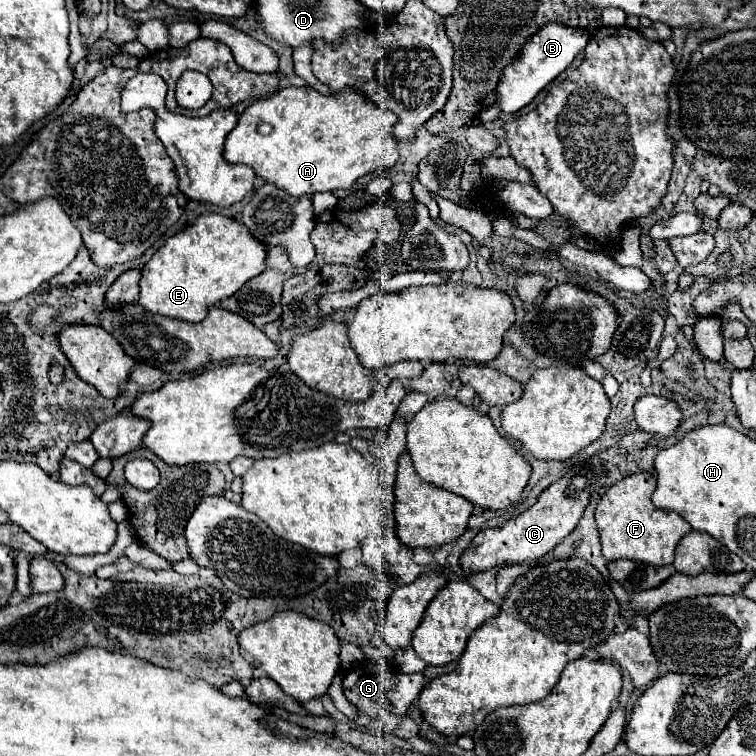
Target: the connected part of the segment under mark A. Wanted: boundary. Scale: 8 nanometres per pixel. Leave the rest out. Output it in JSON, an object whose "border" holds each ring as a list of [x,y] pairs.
{"border":[[[289,86],[269,98],[253,102],[239,114],[237,126],[225,138],[223,158],[229,164],[245,164],[253,168],[261,180],[275,184],[295,198],[317,192],[335,192],[349,188],[357,178],[369,172],[391,168],[397,162],[397,142],[391,138],[395,122],[395,114],[371,106],[371,102],[367,102],[361,94],[355,94],[355,90],[323,96],[307,86]]]}

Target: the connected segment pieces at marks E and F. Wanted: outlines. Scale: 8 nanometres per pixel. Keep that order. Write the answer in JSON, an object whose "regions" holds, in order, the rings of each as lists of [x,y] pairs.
{"regions":[[[[221,214],[199,216],[193,226],[171,236],[143,266],[139,306],[151,314],[183,322],[203,322],[211,306],[265,270],[265,254],[265,246],[259,246],[241,222]]],[[[633,474],[613,484],[601,502],[595,508],[595,520],[599,528],[603,558],[607,562],[615,560],[635,560],[651,566],[665,566],[673,562],[673,552],[677,542],[691,532],[689,522],[685,522],[679,514],[669,510],[657,510],[651,502],[651,494],[655,492],[653,474]]]]}

